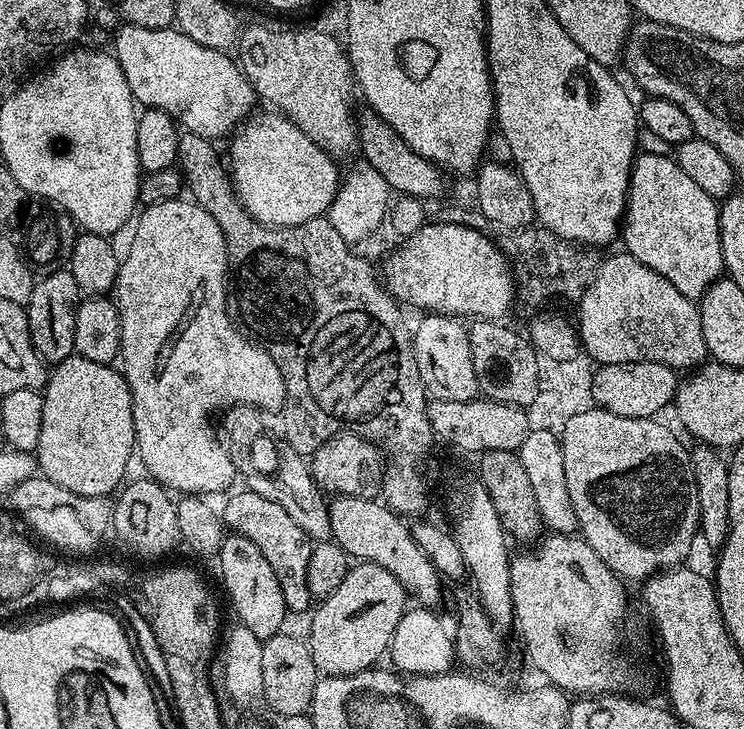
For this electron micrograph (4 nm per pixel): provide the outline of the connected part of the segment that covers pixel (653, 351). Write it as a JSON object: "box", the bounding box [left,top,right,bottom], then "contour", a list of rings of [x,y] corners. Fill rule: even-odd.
{"box":[578,250,709,370],"contour":[[[620,250],[617,256],[608,256],[599,261],[596,275],[584,296],[578,301],[580,324],[578,320],[578,343],[589,361],[597,365],[633,364],[634,362],[658,362],[677,370],[692,370],[709,359],[706,338],[702,338],[702,322],[699,307],[686,294],[666,282],[650,266],[638,262],[627,250]]]}

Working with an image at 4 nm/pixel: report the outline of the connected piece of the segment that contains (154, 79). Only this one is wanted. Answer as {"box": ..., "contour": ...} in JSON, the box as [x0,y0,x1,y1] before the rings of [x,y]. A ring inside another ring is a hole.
{"box":[114,23,258,141],"contour":[[[121,23],[115,29],[114,36],[116,36],[114,55],[122,66],[122,74],[126,74],[132,99],[144,108],[157,108],[170,113],[184,132],[193,132],[202,138],[215,141],[216,136],[227,137],[237,131],[241,121],[253,115],[252,107],[258,104],[257,94],[252,89],[252,83],[244,76],[239,63],[233,57],[231,60],[227,51],[202,46],[175,27],[143,28]]]}

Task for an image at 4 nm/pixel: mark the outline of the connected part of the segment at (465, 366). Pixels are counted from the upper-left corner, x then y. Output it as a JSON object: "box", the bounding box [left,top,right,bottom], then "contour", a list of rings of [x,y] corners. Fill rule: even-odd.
{"box":[417,317,480,400],"contour":[[[426,317],[417,340],[418,370],[427,395],[437,400],[475,400],[480,387],[470,358],[468,329],[457,317]]]}

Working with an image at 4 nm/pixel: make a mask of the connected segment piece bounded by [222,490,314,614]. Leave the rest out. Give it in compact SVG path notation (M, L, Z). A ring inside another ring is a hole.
M247 490L234 493L225 502L224 508L222 504L222 519L235 535L250 538L250 542L254 542L254 546L262 550L266 562L274 566L274 574L278 574L278 582L282 586L282 594L289 613L304 611L307 613L314 600L308 589L306 574L313 541L309 540L302 526L298 526L298 522L294 522L294 518L290 518L290 514L286 514L286 510L278 506L278 502L270 502L270 498L262 498L262 494L254 494Z

